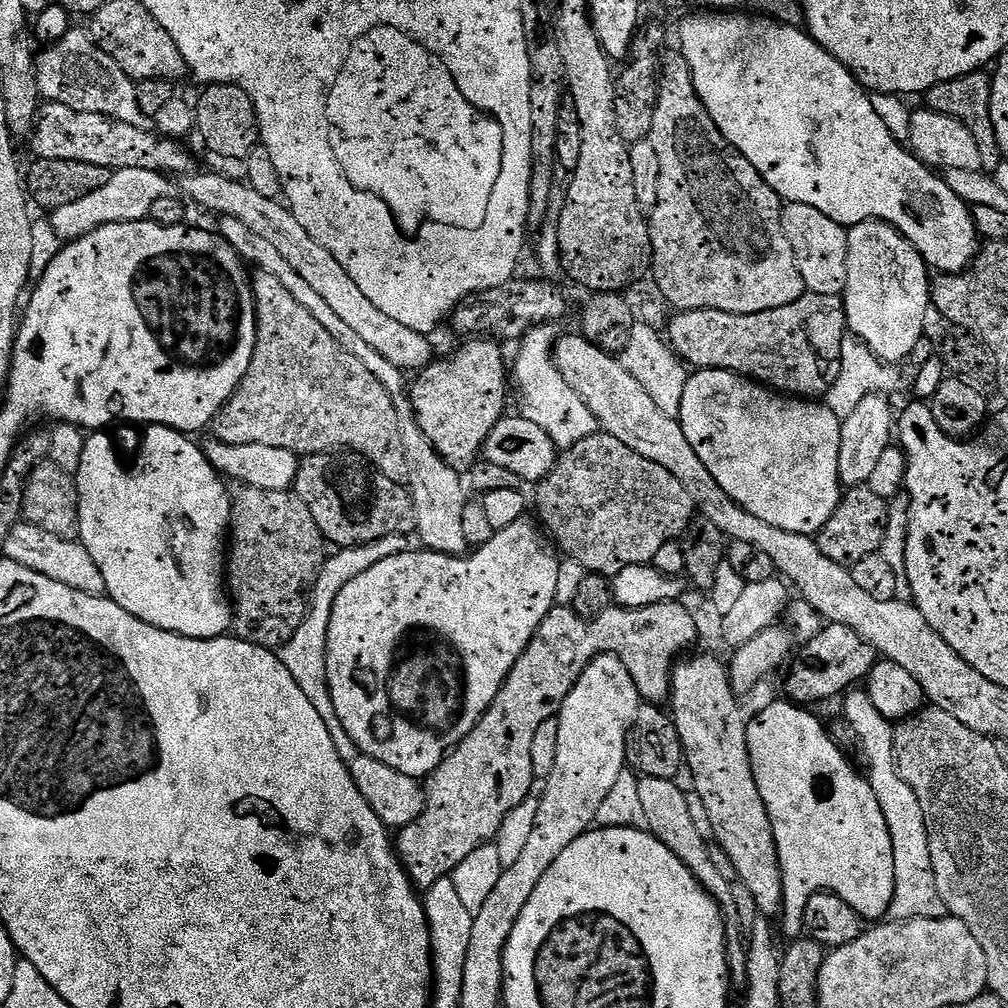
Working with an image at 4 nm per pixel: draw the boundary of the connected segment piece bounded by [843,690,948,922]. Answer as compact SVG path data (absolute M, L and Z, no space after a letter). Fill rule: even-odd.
M852 690L843 697L844 716L864 751L864 760L868 763L866 775L882 806L886 826L890 830L890 846L894 846L894 898L890 904L888 916L893 921L901 920L940 920L948 915L948 908L938 892L938 882L934 880L934 870L930 860L930 842L926 834L926 818L922 806L918 803L918 794L906 786L902 774L896 765L894 754L893 721L878 714L874 702L870 702L867 691Z

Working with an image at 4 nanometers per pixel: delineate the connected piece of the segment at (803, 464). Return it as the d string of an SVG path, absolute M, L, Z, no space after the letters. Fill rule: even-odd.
M702 368L689 375L686 390L682 394L682 406L678 419L686 434L686 440L690 442L690 446L694 446L694 452L698 454L702 466L710 470L714 482L718 482L720 489L738 506L742 506L742 510L754 514L754 518L762 522L770 522L770 526L778 526L778 530L810 537L815 537L826 526L826 522L830 522L842 495L842 485L838 474L838 454L842 454L842 430L840 429L842 420L834 414L834 410L828 408L827 403L817 402L812 398L797 398L781 394L747 376L739 376L726 370Z

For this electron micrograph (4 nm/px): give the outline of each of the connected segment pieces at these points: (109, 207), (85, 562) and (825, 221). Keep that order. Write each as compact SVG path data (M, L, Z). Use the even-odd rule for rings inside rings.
M118 168L112 172L106 186L94 190L94 194L86 194L86 198L79 202L70 202L70 206L55 209L50 219L61 242L71 242L102 226L146 220L158 198L170 198L177 195L177 192L177 185L163 172L145 168Z
M21 522L10 532L2 552L7 559L30 570L38 570L38 574L46 574L48 578L54 578L74 590L82 590L82 594L105 595L106 578L102 576L102 570L98 570L98 562L94 562L90 550L76 540L63 540L58 538L58 534L50 534L50 530L42 530L42 526Z
M785 203L783 210L782 230L786 238L790 238L805 289L814 294L840 296L848 284L848 228L834 222L834 218L826 218L826 214L814 210L814 206Z

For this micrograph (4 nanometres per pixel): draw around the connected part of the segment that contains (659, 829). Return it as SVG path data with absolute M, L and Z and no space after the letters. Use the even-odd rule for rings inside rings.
M640 776L638 779L638 798L642 801L642 810L646 813L646 829L694 874L698 883L712 895L713 900L720 905L724 917L724 939L728 946L728 971L731 981L743 985L748 979L748 949L746 940L740 937L740 920L742 913L738 906L734 906L734 894L732 884L721 877L721 873L714 867L714 861L710 858L710 841L702 838L698 826L690 814L689 793L679 788L676 780L666 778L650 778Z

